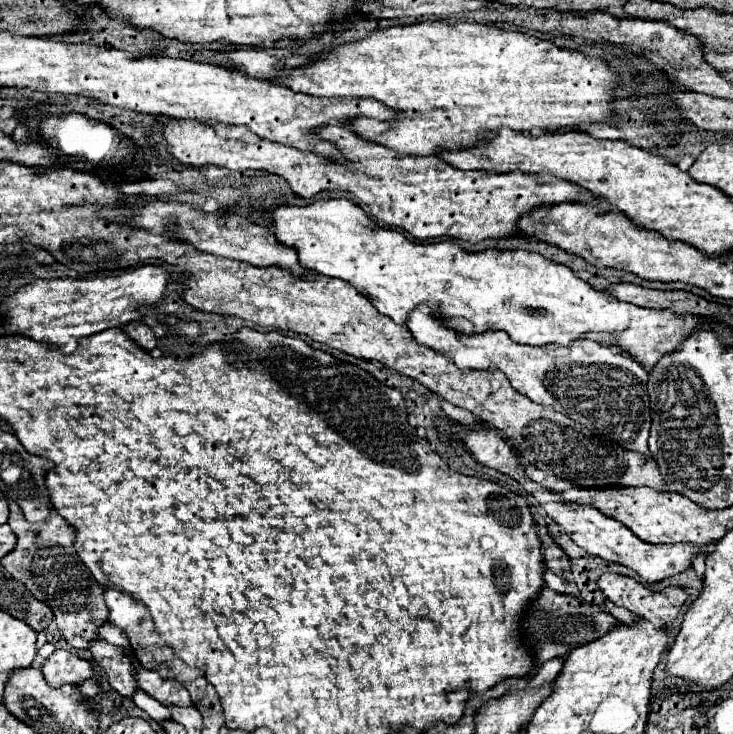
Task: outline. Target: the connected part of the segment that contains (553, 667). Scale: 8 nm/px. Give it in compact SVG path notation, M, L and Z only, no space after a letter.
M554 658L546 661L532 677L529 687L540 688L546 683L552 683L560 673L564 664L564 658Z

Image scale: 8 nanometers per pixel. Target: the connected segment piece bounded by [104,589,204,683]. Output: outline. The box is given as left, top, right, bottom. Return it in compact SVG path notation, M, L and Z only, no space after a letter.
M106 589L104 599L106 599L108 611L110 611L110 623L116 625L116 627L120 627L128 635L132 653L136 655L136 659L140 661L140 665L144 669L152 669L152 671L156 669L164 679L172 679L172 681L178 681L178 683L188 683L188 681L194 681L194 679L198 679L198 677L204 675L200 669L192 669L182 659L178 659L174 655L172 647L168 647L164 643L164 639L160 639L160 635L156 633L152 617L148 615L148 609L144 607L144 603L132 599L132 595L128 595L128 593L114 591L114 589Z

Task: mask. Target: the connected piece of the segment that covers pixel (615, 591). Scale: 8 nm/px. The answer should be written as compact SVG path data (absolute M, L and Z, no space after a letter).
M604 573L598 579L598 585L600 585L602 593L606 595L606 599L610 599L614 605L626 607L634 615L650 621L656 629L668 629L674 623L674 619L678 617L678 613L682 611L682 607L686 605L686 599L688 599L686 591L680 589L680 587L668 587L668 589L664 589L660 593L652 593L648 587L644 587L636 579L624 577L624 575L616 575L616 573Z

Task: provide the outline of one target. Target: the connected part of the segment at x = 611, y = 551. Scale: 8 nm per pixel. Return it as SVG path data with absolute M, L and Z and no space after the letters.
M542 491L540 495L536 495L536 499L544 507L544 511L558 525L564 527L564 531L572 537L572 541L578 547L582 547L590 555L596 555L596 557L602 557L606 561L630 567L632 571L636 571L650 585L660 583L660 581L664 581L664 579L668 579L672 575L684 573L686 569L692 567L692 559L698 557L700 553L704 553L698 545L690 545L690 543L676 543L676 545L644 543L644 541L636 539L636 535L632 535L632 531L628 527L624 527L616 519L610 519L610 517L602 515L598 509L582 507L578 503L566 503L562 499L558 499L558 495L554 495L550 491Z

